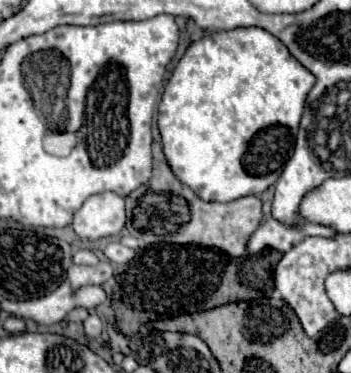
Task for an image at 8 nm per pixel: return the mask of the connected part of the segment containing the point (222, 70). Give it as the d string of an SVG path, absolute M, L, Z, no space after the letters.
M263 28L213 32L193 42L175 64L157 106L157 128L171 172L205 202L233 202L241 196L263 194L277 182L291 158L305 98L313 84L315 76Z

